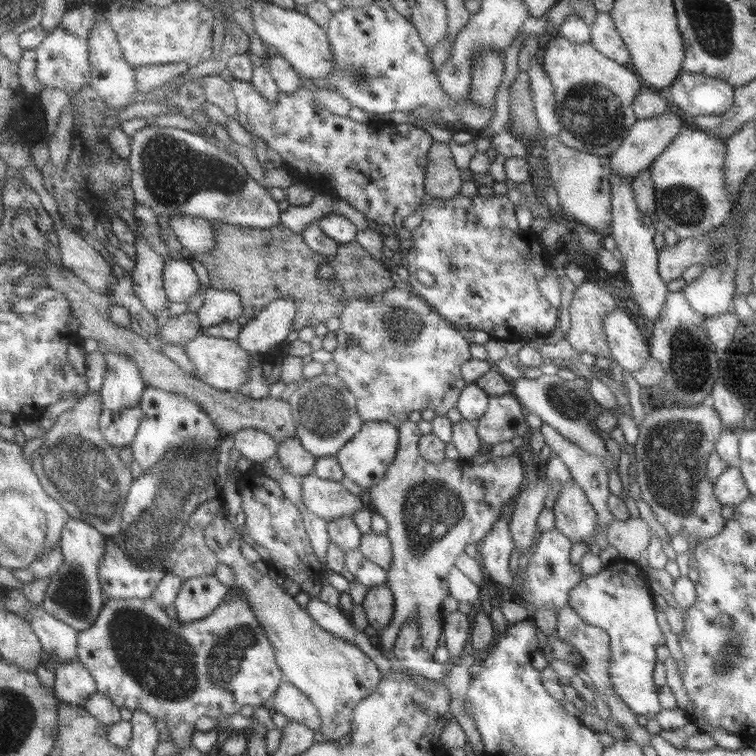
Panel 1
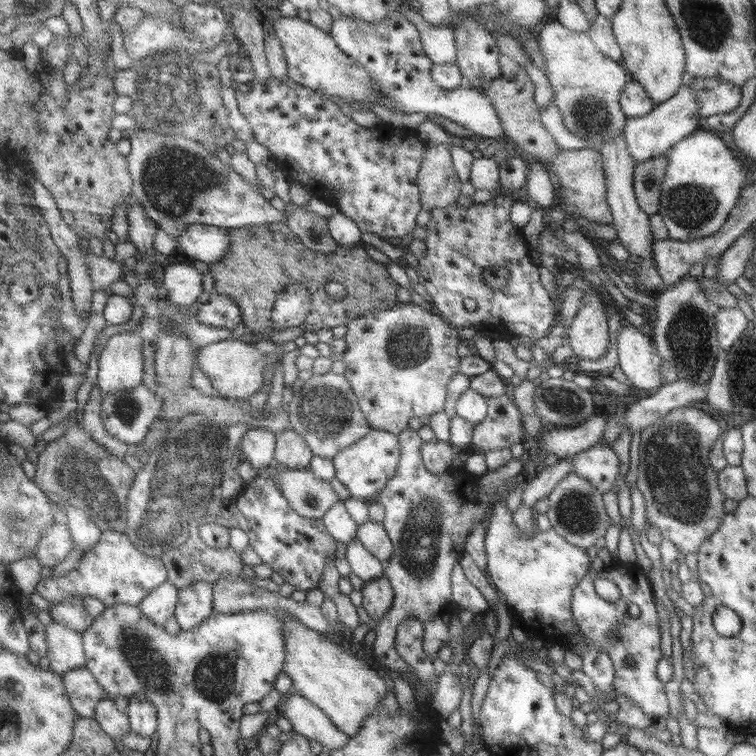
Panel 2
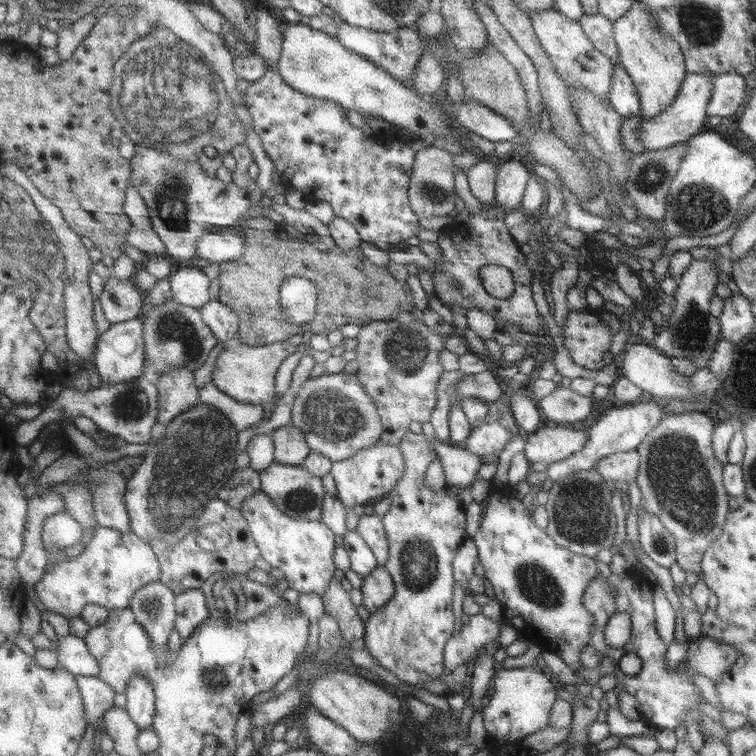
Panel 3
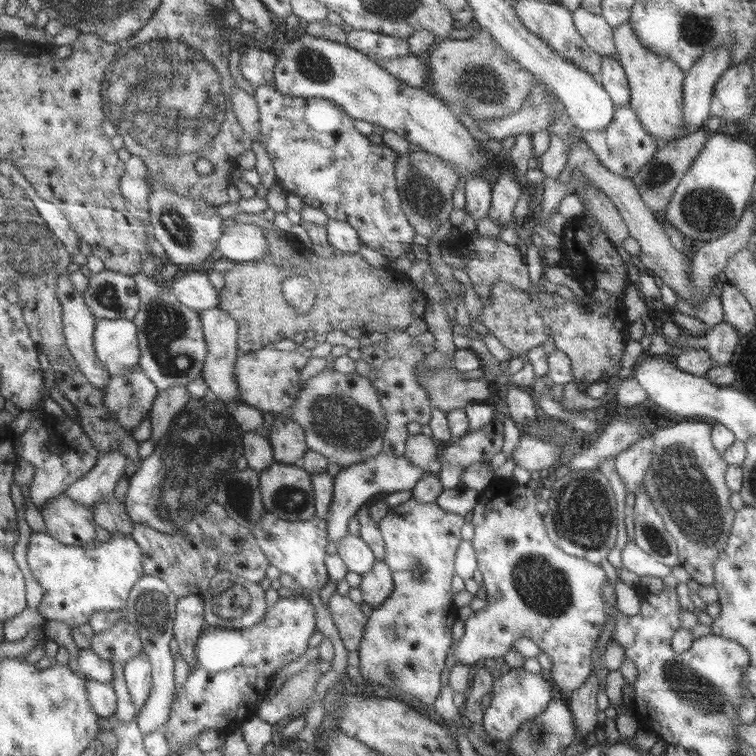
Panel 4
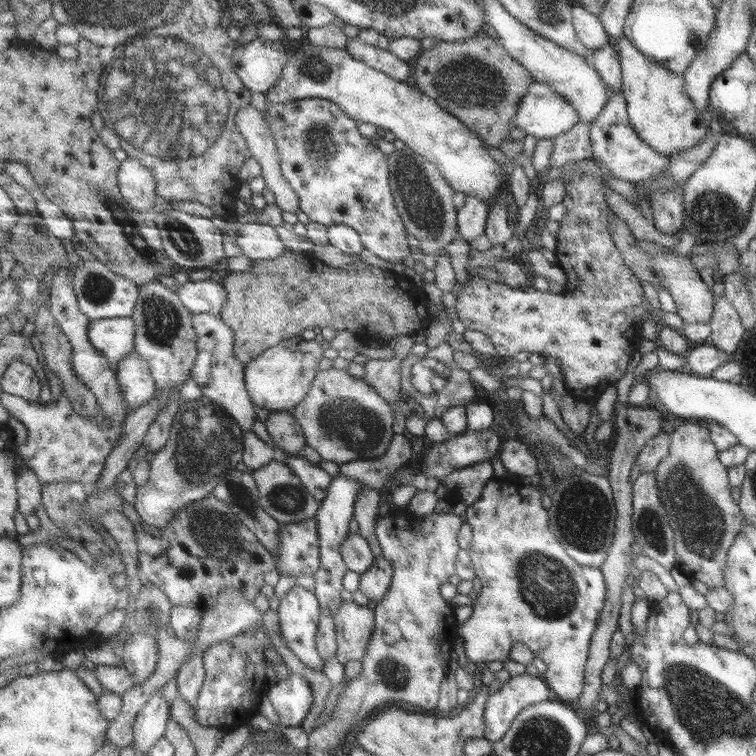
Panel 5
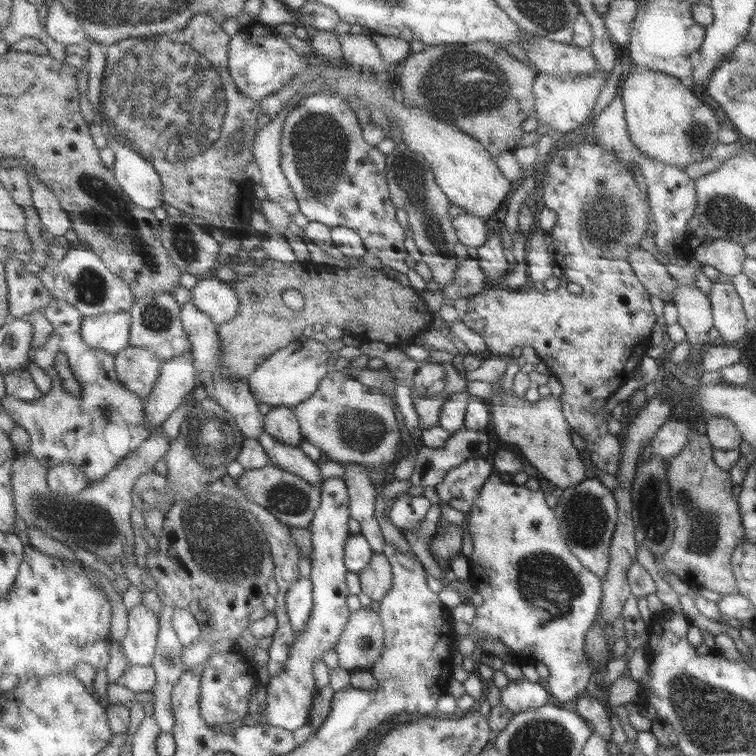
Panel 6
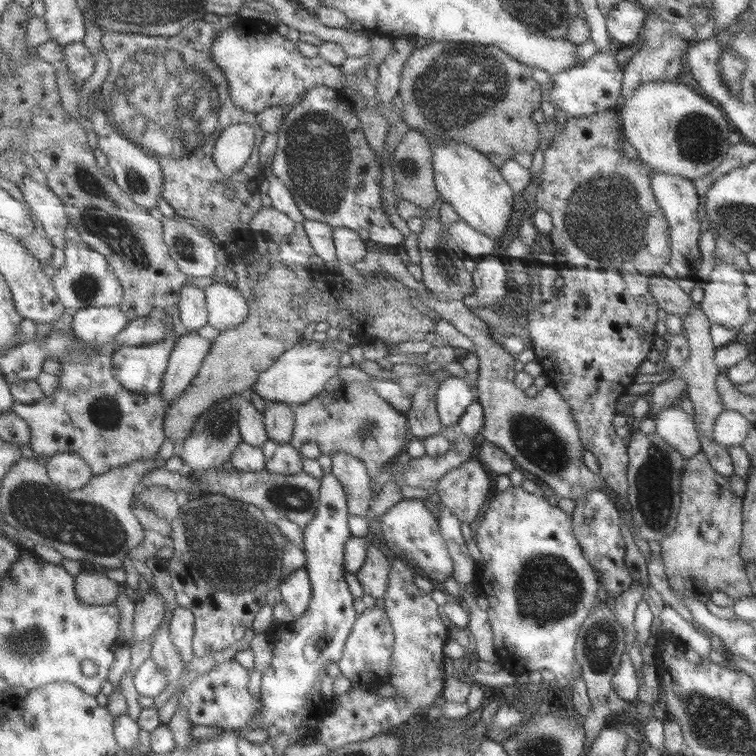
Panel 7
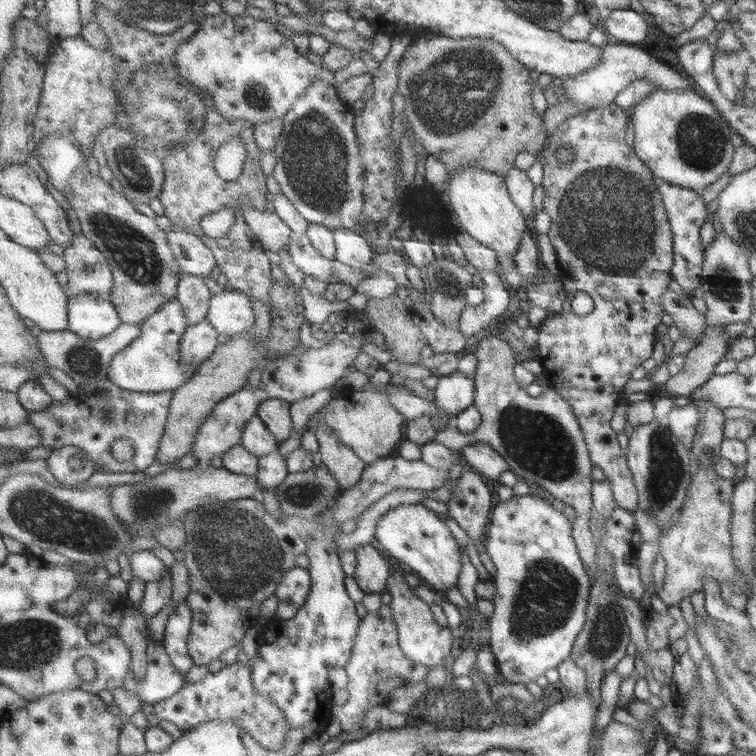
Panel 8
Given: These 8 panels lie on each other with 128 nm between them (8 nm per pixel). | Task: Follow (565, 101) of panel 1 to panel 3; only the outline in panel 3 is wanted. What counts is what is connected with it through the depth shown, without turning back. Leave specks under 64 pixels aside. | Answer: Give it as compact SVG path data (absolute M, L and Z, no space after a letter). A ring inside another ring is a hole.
M555 8L549 10L535 10L530 13L531 20L535 25L535 32L541 39L541 44L551 56L559 74L563 76L568 86L585 88L591 94L595 94L601 102L608 102L607 92L611 85L611 72L615 64L607 55L601 54L595 49L593 43L587 38L579 21L567 18Z

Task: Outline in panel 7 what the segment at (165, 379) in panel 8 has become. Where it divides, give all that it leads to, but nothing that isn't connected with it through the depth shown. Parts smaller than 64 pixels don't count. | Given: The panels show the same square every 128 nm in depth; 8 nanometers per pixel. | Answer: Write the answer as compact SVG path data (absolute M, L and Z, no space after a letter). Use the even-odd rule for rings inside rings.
M171 336L162 342L118 348L113 353L115 377L132 392L160 394L176 342Z

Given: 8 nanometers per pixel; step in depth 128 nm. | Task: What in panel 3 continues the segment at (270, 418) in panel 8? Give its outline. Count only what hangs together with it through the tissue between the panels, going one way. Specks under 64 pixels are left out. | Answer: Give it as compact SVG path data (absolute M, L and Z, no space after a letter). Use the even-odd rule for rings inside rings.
M287 424L274 432L276 462L301 466L311 454L305 433L297 425Z

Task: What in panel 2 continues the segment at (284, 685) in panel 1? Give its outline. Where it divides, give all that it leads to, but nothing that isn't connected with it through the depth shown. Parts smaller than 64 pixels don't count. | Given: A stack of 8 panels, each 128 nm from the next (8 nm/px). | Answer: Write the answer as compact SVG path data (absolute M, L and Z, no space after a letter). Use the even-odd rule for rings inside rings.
M297 691L288 692L286 704L280 713L291 722L295 733L302 734L309 740L318 741L326 750L345 747L349 742L349 737L351 737L343 730L339 730L338 726L335 726L335 723L327 716L326 711Z

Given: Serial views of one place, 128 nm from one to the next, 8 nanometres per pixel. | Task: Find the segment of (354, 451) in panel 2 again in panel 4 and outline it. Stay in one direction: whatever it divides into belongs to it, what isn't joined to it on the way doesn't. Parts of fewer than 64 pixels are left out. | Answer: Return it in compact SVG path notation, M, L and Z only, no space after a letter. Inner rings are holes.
M379 454L374 458L369 458L364 462L355 463L349 466L340 467L335 475L335 488L333 492L333 502L331 502L331 512L327 518L329 526L329 540L331 548L334 549L341 539L349 534L349 522L351 516L356 516L363 504L367 504L373 496L392 493L399 490L413 490L429 470L423 470L405 456L395 454Z

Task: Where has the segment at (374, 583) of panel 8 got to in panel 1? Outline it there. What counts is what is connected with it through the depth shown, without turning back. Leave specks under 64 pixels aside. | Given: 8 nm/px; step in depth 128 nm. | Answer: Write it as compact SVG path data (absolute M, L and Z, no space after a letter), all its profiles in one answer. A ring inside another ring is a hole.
M388 585L370 588L370 592L361 605L366 613L368 624L379 634L393 622L396 599Z

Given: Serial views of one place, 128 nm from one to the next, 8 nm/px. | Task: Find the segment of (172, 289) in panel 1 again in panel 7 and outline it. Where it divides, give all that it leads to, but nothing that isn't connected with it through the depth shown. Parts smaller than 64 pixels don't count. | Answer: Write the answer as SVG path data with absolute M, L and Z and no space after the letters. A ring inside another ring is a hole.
M217 279L204 288L210 312L208 324L221 331L230 330L248 320L250 302L233 284Z

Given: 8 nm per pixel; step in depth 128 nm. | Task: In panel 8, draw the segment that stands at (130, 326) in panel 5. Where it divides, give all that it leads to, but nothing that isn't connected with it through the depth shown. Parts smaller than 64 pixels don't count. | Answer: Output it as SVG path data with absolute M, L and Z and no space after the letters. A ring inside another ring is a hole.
M97 294L71 296L69 300L69 329L83 339L98 340L114 334L121 326L118 308L110 299Z

